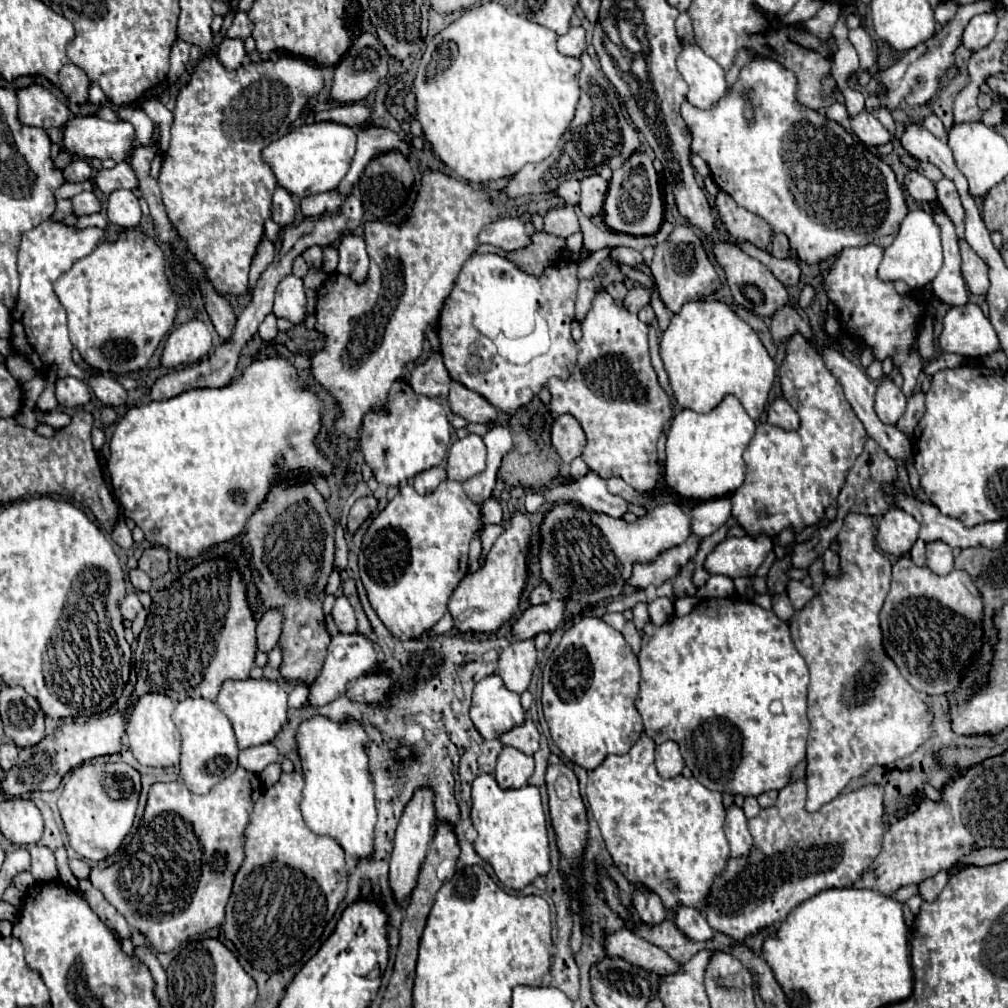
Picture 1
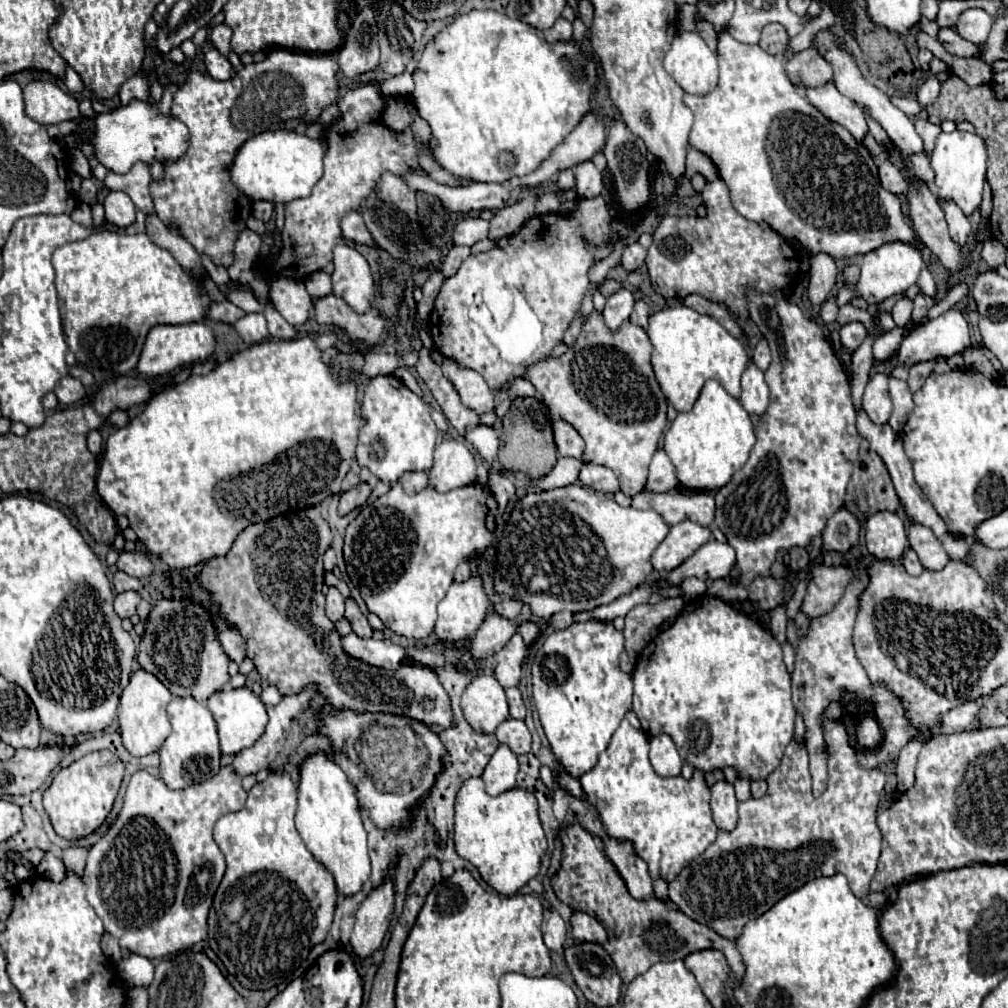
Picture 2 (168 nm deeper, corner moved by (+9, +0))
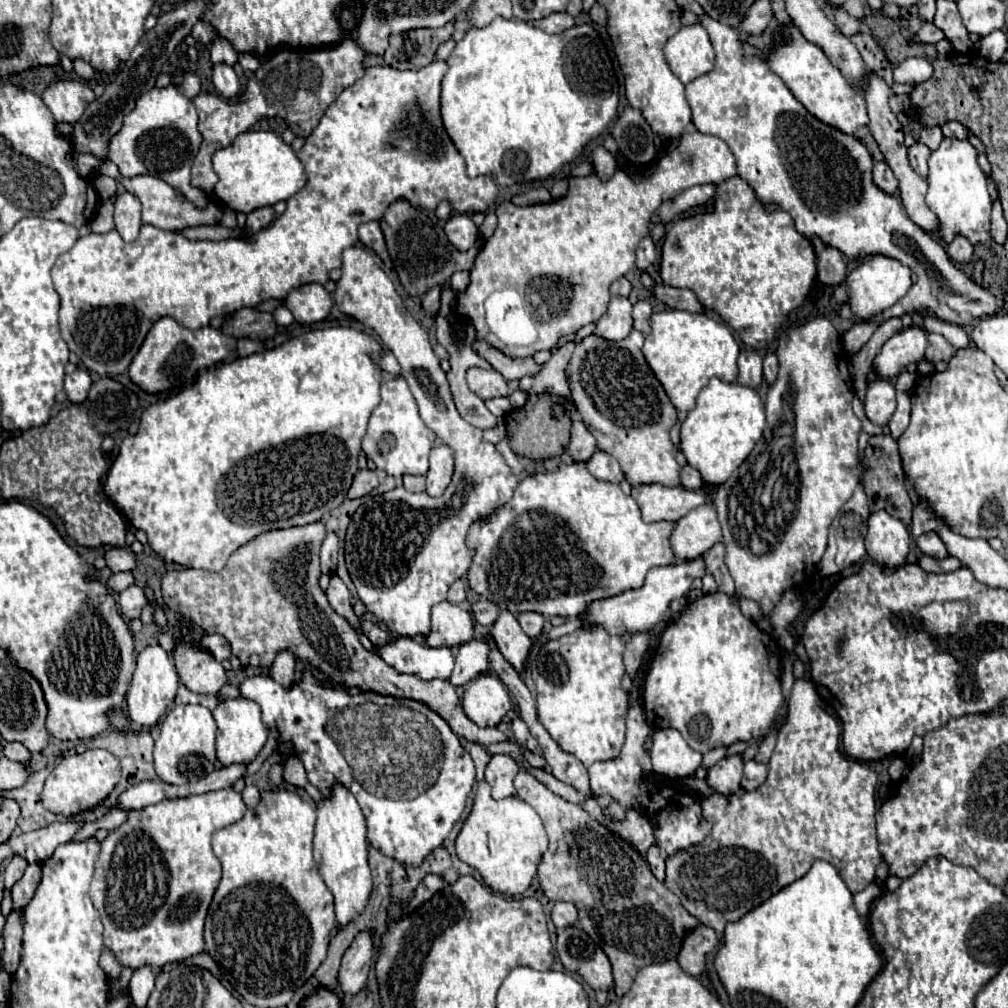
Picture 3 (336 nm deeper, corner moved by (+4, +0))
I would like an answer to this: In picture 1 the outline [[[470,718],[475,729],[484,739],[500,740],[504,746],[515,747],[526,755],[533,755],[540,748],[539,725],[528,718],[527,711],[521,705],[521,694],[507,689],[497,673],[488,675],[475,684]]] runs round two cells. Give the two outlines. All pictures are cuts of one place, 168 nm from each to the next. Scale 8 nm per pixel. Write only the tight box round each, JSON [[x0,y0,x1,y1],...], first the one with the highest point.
[[470,674,527,740],[499,717,541,755]]

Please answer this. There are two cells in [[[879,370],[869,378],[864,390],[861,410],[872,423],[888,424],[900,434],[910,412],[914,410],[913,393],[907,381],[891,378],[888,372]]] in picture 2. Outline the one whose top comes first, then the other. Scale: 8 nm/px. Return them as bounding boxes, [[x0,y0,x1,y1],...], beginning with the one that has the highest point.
[[861,370,893,424],[888,378,914,434]]

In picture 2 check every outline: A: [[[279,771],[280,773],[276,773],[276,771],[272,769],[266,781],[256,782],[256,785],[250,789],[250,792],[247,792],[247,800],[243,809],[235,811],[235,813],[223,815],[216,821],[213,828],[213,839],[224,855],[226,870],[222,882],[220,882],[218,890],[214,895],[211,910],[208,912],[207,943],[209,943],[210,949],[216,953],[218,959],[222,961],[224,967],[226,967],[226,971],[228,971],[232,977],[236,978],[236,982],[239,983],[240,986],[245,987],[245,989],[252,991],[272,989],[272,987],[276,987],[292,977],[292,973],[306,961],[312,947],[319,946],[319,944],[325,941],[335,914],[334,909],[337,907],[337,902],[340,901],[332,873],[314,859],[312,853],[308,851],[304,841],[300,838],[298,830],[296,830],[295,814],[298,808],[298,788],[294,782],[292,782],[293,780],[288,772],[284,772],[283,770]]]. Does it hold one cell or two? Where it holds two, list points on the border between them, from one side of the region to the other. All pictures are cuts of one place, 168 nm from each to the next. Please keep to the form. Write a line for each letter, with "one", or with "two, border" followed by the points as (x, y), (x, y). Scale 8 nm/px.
A: one

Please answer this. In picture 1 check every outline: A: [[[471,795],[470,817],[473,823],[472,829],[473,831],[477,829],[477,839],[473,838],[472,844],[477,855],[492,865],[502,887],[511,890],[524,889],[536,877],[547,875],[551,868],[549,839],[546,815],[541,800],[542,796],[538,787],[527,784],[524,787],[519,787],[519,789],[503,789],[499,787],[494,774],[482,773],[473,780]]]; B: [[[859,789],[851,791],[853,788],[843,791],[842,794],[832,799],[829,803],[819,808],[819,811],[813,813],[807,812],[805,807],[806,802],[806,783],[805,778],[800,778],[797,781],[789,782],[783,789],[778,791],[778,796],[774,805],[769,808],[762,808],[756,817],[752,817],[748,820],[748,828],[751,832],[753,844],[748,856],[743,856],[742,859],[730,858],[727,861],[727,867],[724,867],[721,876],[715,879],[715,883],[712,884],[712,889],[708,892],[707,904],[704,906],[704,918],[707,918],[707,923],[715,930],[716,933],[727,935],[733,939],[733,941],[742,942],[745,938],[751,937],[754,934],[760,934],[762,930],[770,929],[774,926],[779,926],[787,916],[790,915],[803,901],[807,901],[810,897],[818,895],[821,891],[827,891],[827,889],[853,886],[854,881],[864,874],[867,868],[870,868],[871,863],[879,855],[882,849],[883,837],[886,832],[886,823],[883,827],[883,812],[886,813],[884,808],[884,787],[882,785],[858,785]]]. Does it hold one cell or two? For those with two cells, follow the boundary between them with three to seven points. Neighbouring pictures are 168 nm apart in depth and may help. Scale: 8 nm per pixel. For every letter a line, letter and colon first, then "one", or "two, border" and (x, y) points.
A: one
B: one

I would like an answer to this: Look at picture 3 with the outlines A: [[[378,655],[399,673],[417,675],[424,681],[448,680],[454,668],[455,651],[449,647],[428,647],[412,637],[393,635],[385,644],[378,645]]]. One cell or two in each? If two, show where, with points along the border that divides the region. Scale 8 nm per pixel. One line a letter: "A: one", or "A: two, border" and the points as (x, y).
A: one

